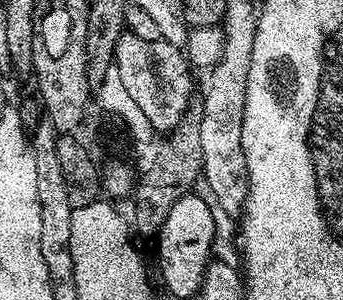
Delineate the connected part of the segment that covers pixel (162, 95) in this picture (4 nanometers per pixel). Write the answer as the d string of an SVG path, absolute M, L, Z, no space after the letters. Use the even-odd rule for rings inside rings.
M125 30L118 38L116 65L127 92L142 110L157 133L167 134L183 118L192 100L192 73L187 55L170 42L159 39L146 41ZM192 100L192 101L191 101Z

